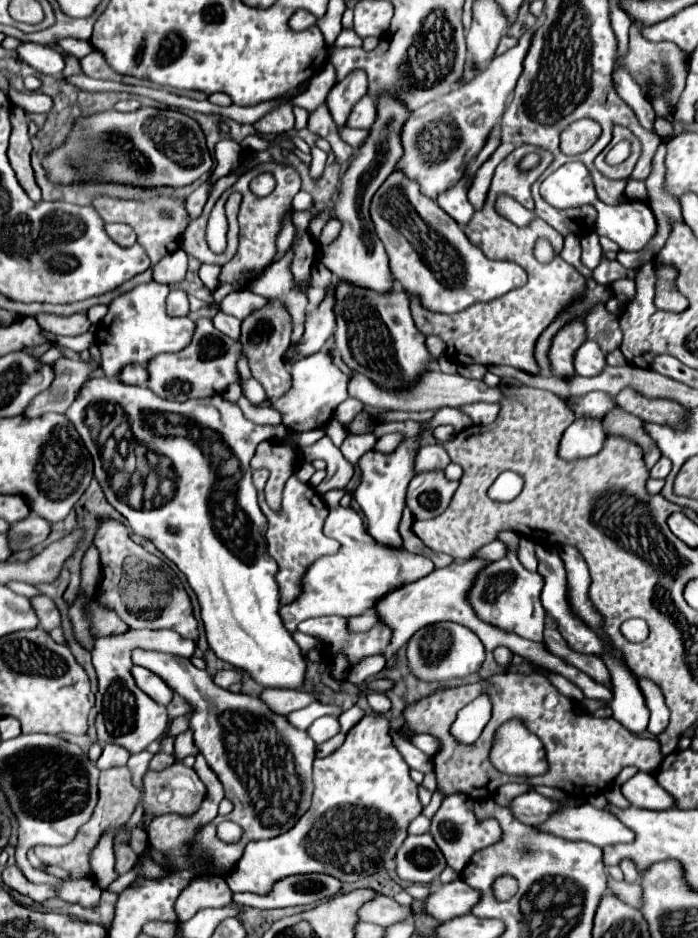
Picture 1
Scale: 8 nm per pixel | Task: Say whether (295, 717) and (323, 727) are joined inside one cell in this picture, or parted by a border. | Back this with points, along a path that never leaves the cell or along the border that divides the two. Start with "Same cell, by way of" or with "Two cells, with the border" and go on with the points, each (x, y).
Two cells, with the border (308, 730), (309, 727), (318, 718), (324, 716), (333, 716), (334, 718), (339, 718)

